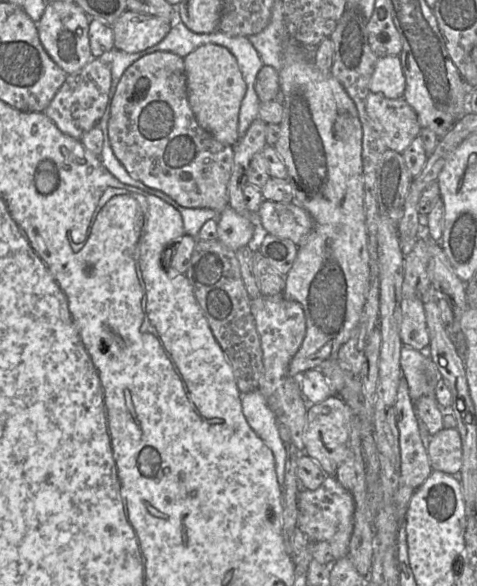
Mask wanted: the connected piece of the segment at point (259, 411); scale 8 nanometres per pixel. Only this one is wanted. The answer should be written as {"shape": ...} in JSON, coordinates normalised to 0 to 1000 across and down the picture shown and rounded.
{"shape":[[[541,666],[509,672],[503,669],[503,681],[516,720],[572,773],[581,821],[591,840],[602,775],[597,756],[581,732],[579,712]]]}

